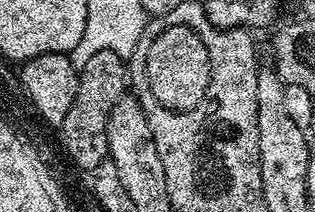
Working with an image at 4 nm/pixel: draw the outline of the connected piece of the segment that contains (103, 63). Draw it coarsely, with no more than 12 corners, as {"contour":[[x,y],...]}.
{"contour":[[103,51],[79,67],[59,125],[65,153],[91,173],[108,158],[110,109],[130,71]]}

